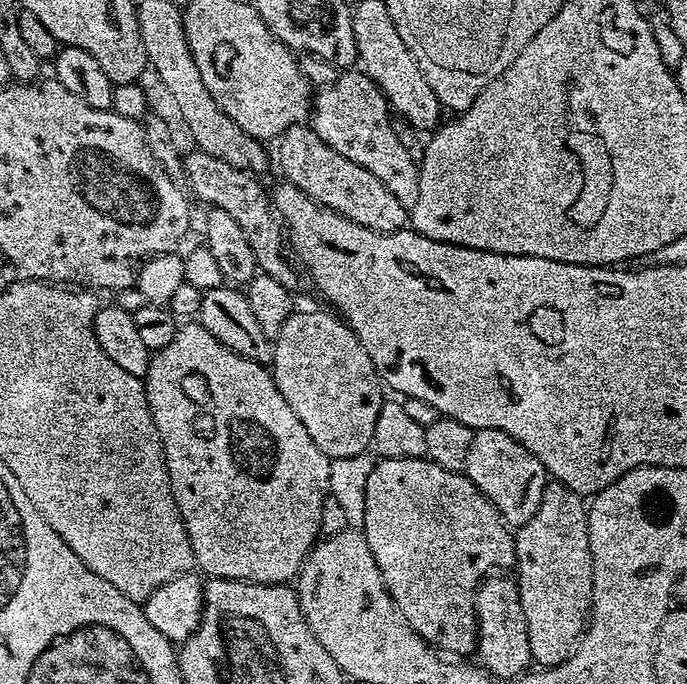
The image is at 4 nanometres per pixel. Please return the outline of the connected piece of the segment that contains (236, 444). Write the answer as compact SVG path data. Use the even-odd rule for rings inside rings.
M184 322L177 327L174 338L170 338L167 346L162 346L162 350L151 353L148 373L142 379L148 409L160 435L160 445L164 448L164 461L168 467L168 479L172 482L172 493L180 516L184 519L184 528L188 532L195 567L201 573L209 572L207 574L209 577L221 580L247 580L249 584L283 584L291 581L299 573L304 559L308 557L308 551L321 535L320 511L323 498L329 493L330 457L322 454L318 446L314 446L314 438L306 434L306 426L298 422L298 414L294 414L286 398L282 398L271 371L258 361L240 356L223 345L199 322Z

